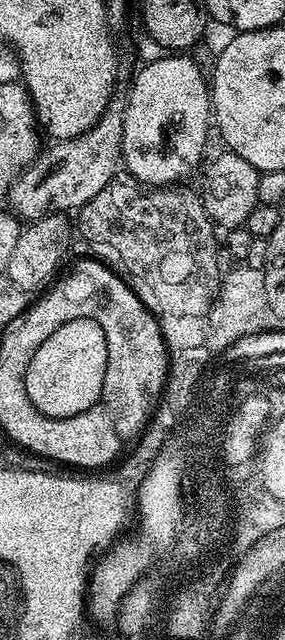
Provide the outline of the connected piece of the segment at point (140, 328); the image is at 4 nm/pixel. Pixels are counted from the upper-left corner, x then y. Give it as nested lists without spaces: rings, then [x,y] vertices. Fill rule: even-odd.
[[[96,259],[88,260],[77,264],[69,273],[63,273],[40,296],[42,301],[53,299],[57,303],[55,311],[47,311],[55,315],[55,330],[64,323],[87,318],[102,327],[107,340],[107,369],[103,383],[107,383],[106,377],[111,371],[123,373],[123,381],[139,381],[143,369],[161,369],[161,380],[167,382],[167,351],[159,320],[108,265]]]

